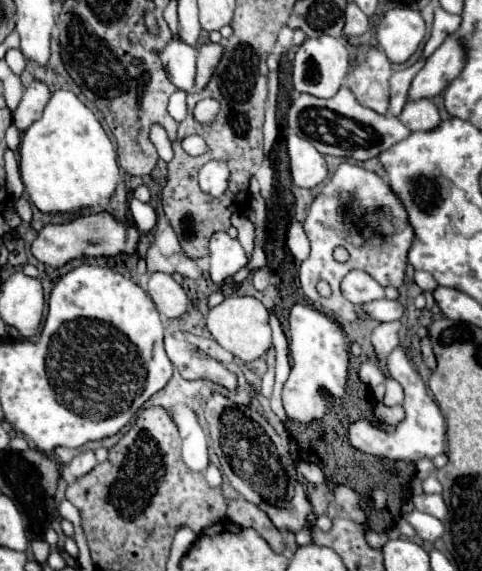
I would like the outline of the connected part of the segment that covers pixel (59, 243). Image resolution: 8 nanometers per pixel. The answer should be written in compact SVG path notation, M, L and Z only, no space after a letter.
M109 213L85 215L67 225L47 225L41 229L37 239L31 245L33 255L51 267L61 267L71 259L79 259L85 255L101 257L101 255L117 255L117 253L135 253L139 243L139 233L135 225L113 219Z

